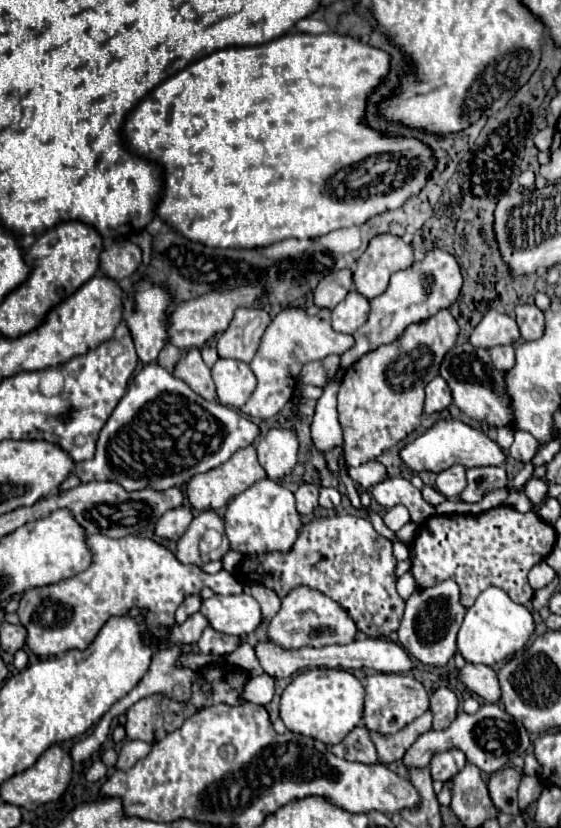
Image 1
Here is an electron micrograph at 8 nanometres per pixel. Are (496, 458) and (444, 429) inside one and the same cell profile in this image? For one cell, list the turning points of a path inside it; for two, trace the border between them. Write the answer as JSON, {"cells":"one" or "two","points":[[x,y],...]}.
{"cells":"one","points":[[495,454],[455,437]]}

